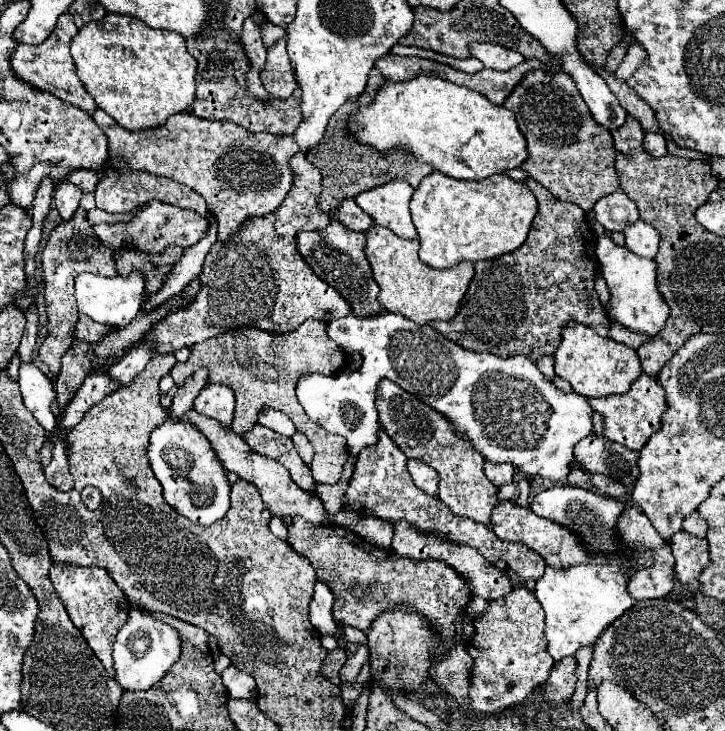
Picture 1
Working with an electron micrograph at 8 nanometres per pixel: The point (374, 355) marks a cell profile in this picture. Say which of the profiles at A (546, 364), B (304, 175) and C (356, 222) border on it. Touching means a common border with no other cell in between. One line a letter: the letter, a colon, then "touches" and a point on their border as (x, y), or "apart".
A: touches (541, 372)
B: touches (340, 317)
C: apart

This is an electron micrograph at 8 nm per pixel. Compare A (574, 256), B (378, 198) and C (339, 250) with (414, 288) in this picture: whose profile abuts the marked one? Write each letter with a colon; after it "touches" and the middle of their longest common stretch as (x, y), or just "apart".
A: touches (460, 301)
B: touches (394, 232)
C: touches (372, 273)

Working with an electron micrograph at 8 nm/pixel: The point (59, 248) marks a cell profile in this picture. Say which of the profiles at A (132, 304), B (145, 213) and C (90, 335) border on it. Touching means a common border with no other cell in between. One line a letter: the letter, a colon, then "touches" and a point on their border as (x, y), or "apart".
A: touches (87, 272)
B: touches (101, 240)
C: touches (75, 324)

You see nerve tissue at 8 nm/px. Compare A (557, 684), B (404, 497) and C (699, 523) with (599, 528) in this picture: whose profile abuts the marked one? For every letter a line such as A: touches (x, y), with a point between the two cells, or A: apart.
A: touches (564, 659)
B: touches (543, 573)
C: apart

